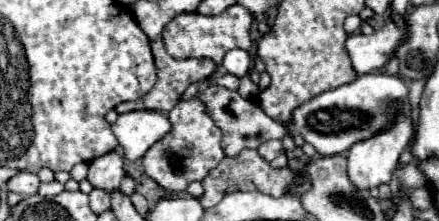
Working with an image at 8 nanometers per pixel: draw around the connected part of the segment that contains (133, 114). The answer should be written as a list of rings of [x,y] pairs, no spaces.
[[[129,111],[117,117],[111,131],[123,149],[123,157],[135,161],[169,131],[169,119],[159,111]]]

